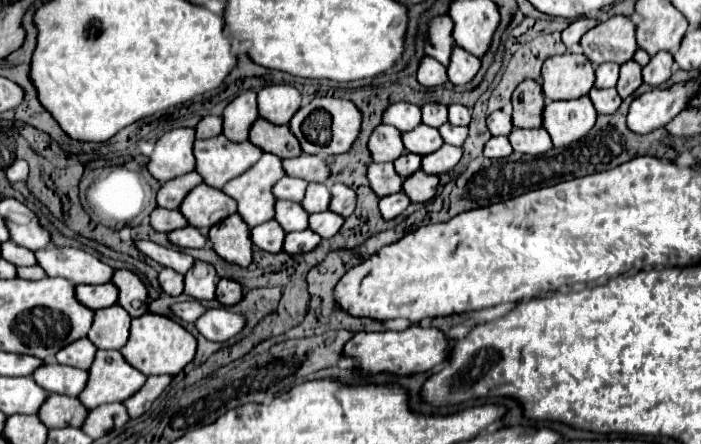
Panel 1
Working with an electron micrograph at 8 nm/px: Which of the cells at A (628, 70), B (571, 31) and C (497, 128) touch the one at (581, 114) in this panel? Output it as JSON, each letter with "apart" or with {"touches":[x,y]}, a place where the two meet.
{"A":"apart","B":"apart","C":"apart"}

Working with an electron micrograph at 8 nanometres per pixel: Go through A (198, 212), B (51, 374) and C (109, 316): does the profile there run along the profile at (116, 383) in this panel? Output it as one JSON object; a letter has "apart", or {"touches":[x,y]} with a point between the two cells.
{"A":"apart","B":{"touches":[85,383]},"C":{"touches":[108,349]}}

